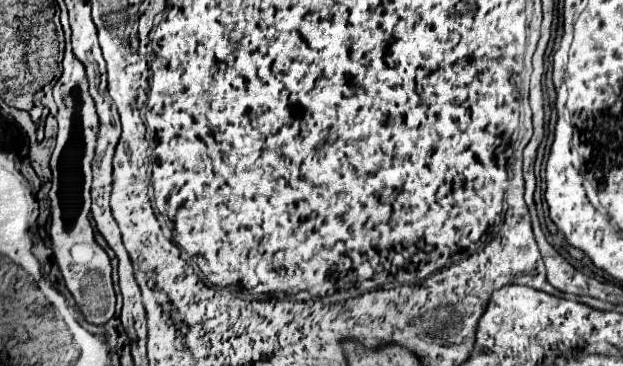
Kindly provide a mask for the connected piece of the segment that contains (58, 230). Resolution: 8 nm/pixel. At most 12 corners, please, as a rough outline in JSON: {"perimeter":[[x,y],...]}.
{"perimeter":[[69,37],[53,87],[51,249],[77,307],[115,313],[89,223],[99,115]]}

